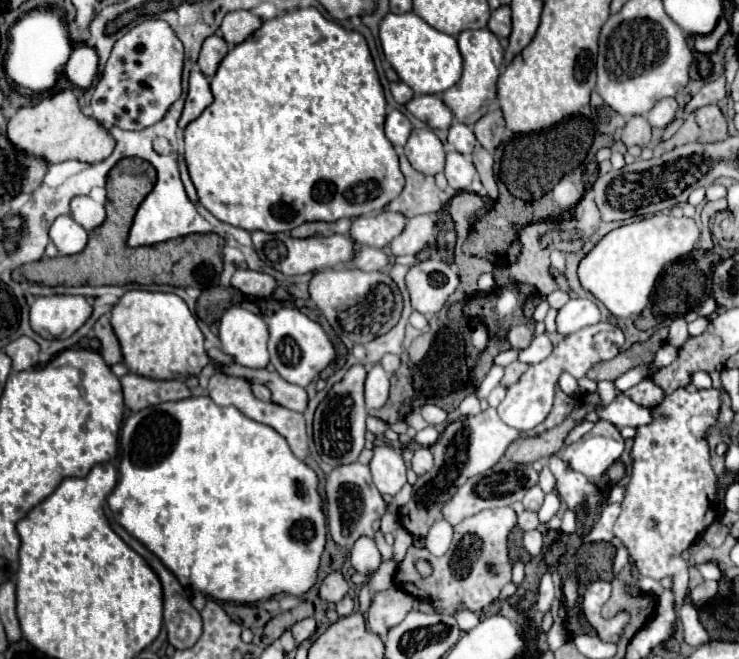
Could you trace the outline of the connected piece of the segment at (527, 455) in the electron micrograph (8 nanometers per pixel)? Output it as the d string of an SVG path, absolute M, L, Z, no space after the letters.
M568 416L564 420L564 424L552 428L552 430L546 430L542 432L540 436L534 436L534 438L518 438L514 440L510 446L508 446L508 452L506 452L506 458L516 462L516 464L530 464L530 462L536 462L540 458L548 458L556 452L562 450L564 446L564 438L568 436L568 432L578 424L576 418Z

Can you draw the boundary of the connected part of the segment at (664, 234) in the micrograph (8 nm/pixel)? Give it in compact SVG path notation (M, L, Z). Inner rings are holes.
M654 214L650 218L642 218L638 222L632 224L624 224L612 232L608 232L598 244L596 248L580 262L578 266L578 278L582 282L582 286L592 292L616 318L630 318L630 316L638 316L650 302L650 294L656 286L658 276L662 274L662 270L676 262L678 258L688 256L698 242L700 230L698 224L692 218L672 218L668 214Z

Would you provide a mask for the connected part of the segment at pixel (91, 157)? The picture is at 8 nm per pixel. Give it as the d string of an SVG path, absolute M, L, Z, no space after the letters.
M62 90L34 106L20 108L12 118L8 118L6 138L16 150L34 158L42 158L46 164L58 164L66 160L96 164L108 158L114 150L112 136L102 130L100 124L80 112L72 90Z

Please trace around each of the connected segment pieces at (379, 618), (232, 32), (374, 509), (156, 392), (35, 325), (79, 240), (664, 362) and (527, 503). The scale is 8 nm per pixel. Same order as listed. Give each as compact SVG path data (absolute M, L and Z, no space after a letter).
M392 586L388 590L376 592L368 616L366 616L366 628L374 634L386 636L386 632L394 626L398 626L406 614L412 610L414 596L404 592L400 586Z
M236 10L224 16L222 20L222 36L230 46L242 44L248 36L252 36L262 26L262 18L250 10Z
M360 462L338 466L330 472L326 482L326 504L328 504L328 514L326 514L328 530L334 542L344 548L352 548L352 544L362 536L374 536L372 522L382 520L386 512L386 502L372 482L370 468Z
M126 374L120 378L124 390L124 404L132 412L140 412L152 404L164 400L182 400L190 396L190 390L180 380L152 380L140 374Z
M46 296L36 298L30 308L30 326L42 338L68 338L92 314L84 296Z
M58 216L50 226L50 240L60 254L78 254L88 242L86 230L72 216Z
M664 344L660 350L658 350L658 354L656 354L656 358L654 358L654 366L668 366L668 364L672 364L674 360L678 358L678 350L674 348L674 346L670 346L670 344Z
M540 486L530 488L530 490L526 492L524 500L522 500L524 508L526 508L526 510L532 510L532 512L538 512L540 506L542 506L542 502L544 502L544 492L540 490Z

